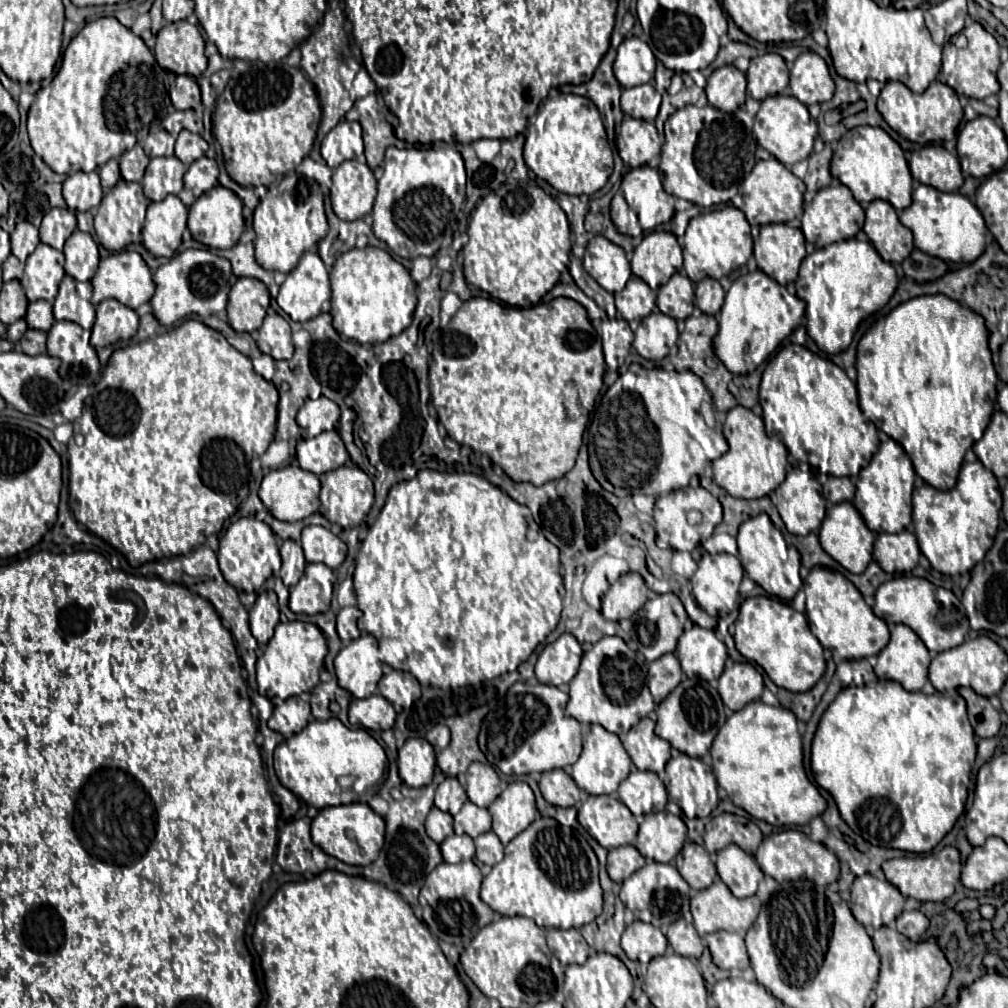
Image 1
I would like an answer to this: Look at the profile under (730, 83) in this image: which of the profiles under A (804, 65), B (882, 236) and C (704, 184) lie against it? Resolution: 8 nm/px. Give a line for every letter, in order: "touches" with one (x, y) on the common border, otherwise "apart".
A: apart
B: apart
C: touches (721, 110)

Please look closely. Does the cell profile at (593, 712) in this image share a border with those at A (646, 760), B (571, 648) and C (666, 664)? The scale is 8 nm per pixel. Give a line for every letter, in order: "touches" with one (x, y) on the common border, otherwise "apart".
A: touches (636, 724)
B: touches (577, 670)
C: touches (648, 686)

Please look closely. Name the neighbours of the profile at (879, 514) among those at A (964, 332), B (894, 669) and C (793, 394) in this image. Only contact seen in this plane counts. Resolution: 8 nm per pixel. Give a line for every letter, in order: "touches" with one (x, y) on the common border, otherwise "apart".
A: touches (906, 454)
B: apart
C: touches (868, 461)

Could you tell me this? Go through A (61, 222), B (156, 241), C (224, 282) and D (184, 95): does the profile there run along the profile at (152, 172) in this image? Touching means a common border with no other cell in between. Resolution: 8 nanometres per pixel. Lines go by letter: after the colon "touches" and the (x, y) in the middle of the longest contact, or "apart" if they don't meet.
A: apart
B: touches (164, 197)
C: apart
D: apart

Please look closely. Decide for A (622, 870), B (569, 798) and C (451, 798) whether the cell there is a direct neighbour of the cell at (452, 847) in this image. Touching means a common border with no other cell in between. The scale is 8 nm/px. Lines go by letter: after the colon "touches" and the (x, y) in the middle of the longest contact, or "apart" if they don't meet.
A: apart
B: apart
C: apart

